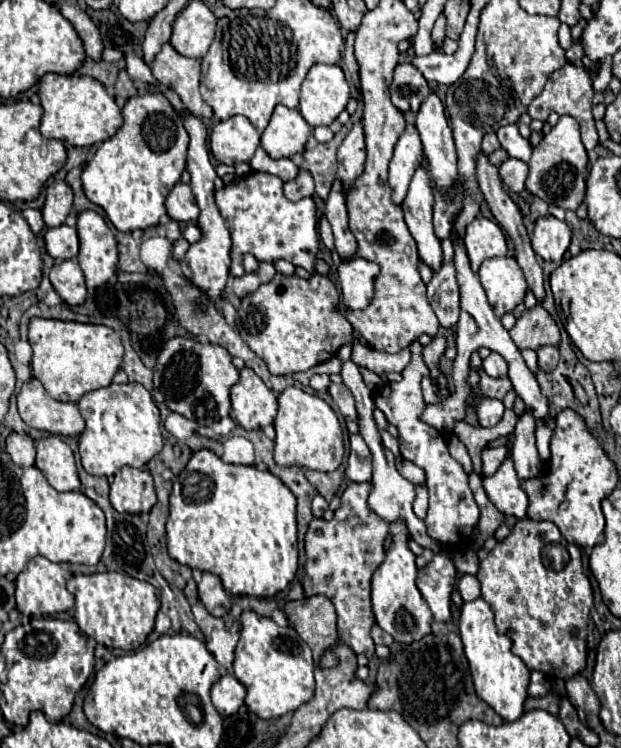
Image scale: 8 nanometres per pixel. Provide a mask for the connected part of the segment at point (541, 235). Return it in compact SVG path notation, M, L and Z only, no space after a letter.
M547 214L535 222L531 244L533 250L543 260L559 264L569 248L569 240L571 240L571 228L563 220L557 220L555 216Z

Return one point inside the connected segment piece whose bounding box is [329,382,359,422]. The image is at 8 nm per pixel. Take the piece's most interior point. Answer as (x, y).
(341, 396)

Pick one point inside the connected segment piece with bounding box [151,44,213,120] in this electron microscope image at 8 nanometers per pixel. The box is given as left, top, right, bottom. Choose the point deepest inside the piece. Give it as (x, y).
(182, 74)

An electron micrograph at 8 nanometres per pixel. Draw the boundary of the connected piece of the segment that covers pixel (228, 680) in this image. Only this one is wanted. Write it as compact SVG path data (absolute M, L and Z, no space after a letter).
M231 674L223 676L219 682L213 684L211 688L211 700L217 712L227 718L237 714L237 710L243 706L245 700L245 686Z

